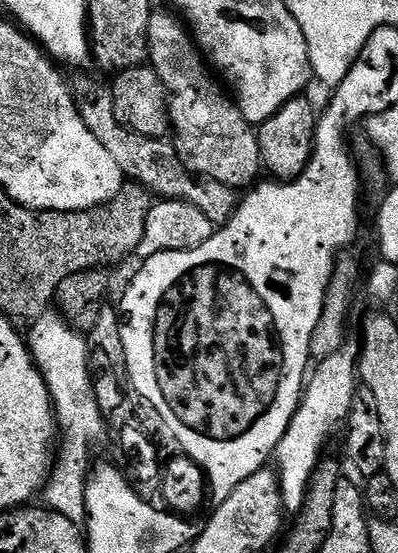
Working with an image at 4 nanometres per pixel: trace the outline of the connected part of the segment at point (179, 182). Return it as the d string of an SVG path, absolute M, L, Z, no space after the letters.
M80 75L76 80L71 80L70 90L78 113L87 120L92 131L96 132L97 138L103 147L107 148L110 157L114 157L125 180L131 181L135 186L145 187L161 200L181 199L183 203L194 205L194 209L202 209L204 216L213 225L223 225L232 220L238 206L237 188L222 185L222 181L197 178L191 171L186 170L171 142L140 135L137 131L131 131L129 127L122 125L114 113L111 90L105 84L103 87L98 80L91 79L88 75Z

